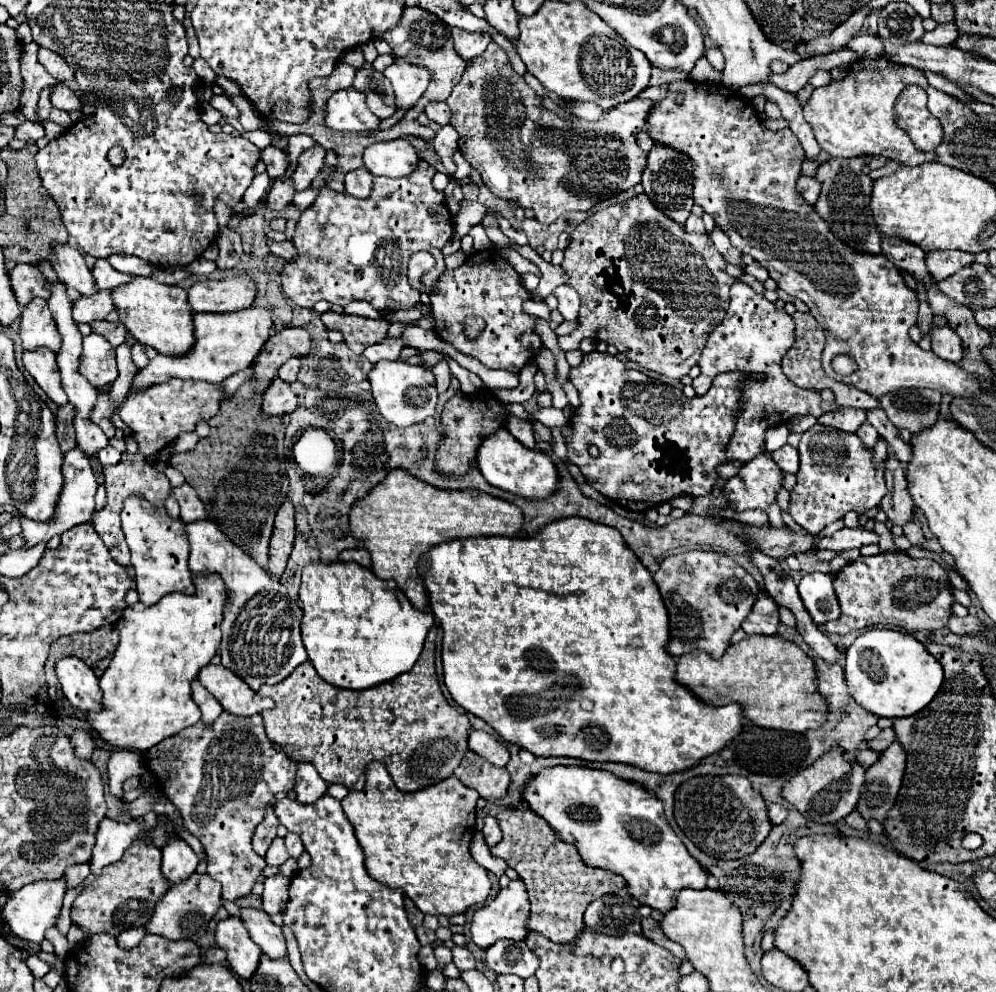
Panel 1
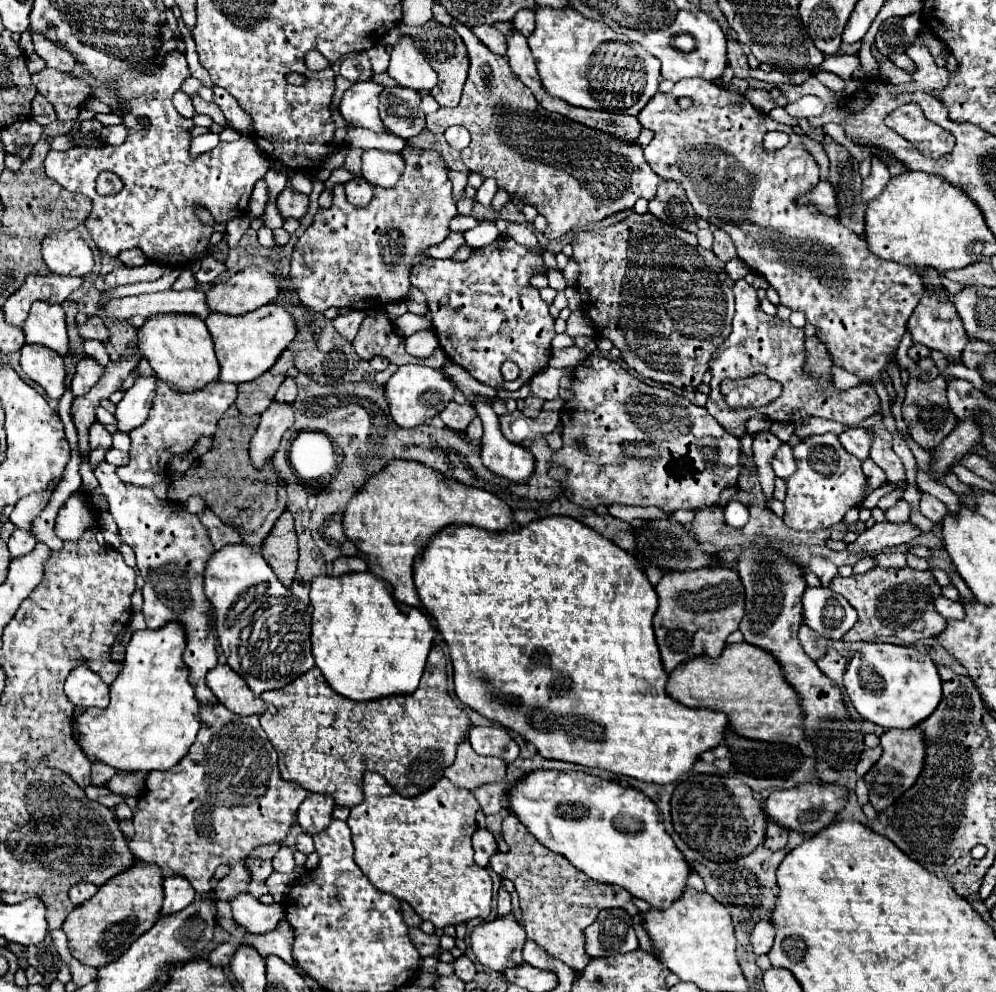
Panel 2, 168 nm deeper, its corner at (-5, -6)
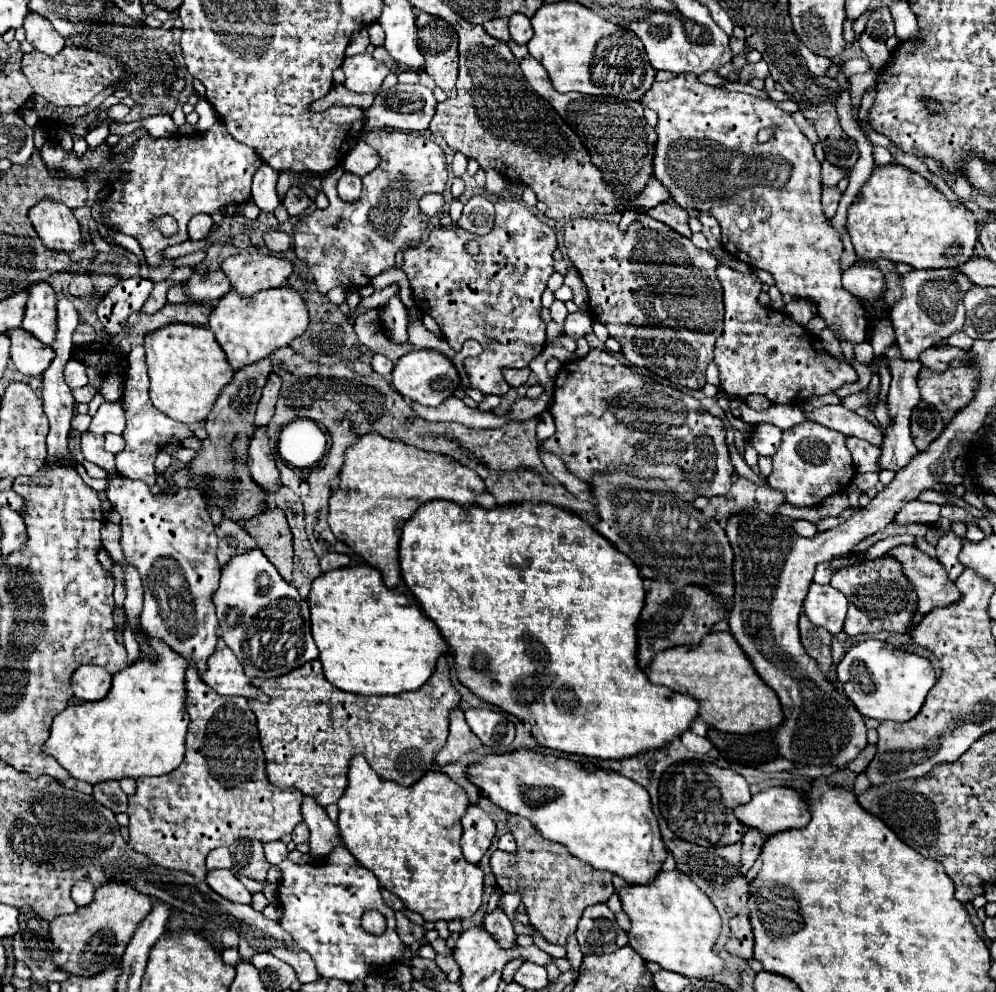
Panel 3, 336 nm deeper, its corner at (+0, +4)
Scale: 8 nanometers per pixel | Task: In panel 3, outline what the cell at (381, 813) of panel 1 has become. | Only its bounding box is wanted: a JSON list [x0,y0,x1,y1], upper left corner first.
[339,755,483,921]

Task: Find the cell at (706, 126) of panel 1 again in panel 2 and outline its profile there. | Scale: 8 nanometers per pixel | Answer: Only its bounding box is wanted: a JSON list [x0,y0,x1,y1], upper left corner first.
[638,79,924,383]

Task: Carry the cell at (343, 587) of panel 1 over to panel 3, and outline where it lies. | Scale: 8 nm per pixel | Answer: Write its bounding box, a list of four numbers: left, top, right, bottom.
[309,565,447,695]

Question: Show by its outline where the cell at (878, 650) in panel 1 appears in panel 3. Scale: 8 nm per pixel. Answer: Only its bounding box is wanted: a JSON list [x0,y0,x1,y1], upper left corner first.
[837,639,937,723]

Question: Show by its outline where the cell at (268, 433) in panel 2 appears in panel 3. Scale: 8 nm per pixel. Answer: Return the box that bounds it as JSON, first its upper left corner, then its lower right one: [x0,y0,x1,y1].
[249,427,279,493]

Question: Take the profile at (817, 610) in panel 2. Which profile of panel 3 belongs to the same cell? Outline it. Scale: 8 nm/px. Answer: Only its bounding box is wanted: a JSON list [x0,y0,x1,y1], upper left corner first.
[803,583,847,635]

